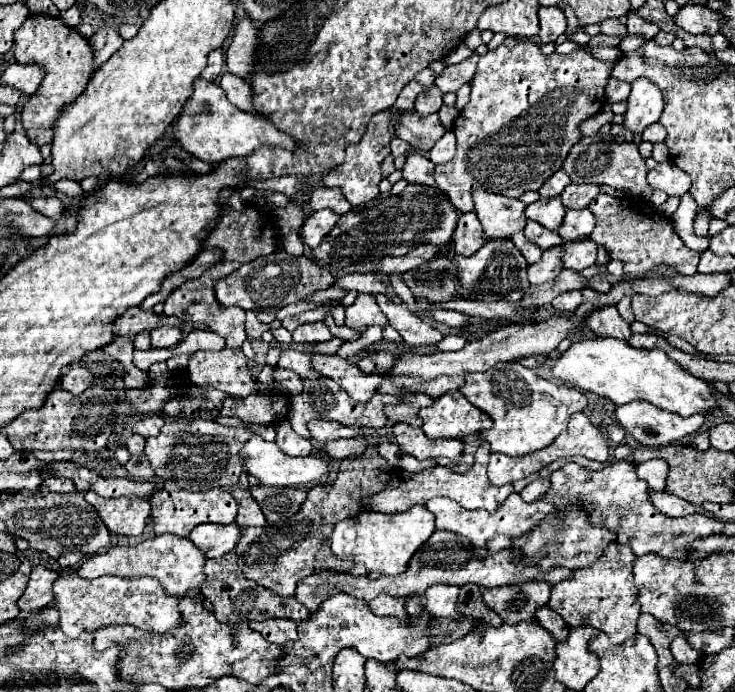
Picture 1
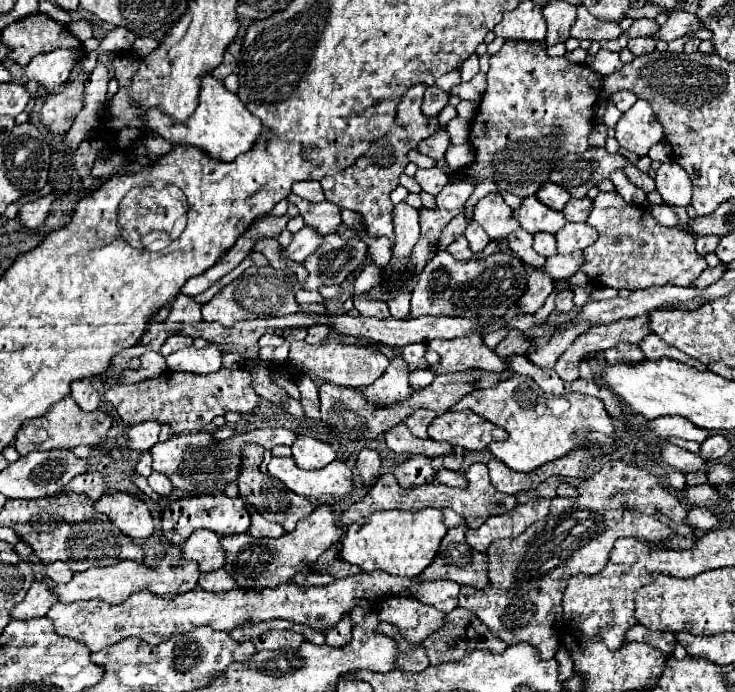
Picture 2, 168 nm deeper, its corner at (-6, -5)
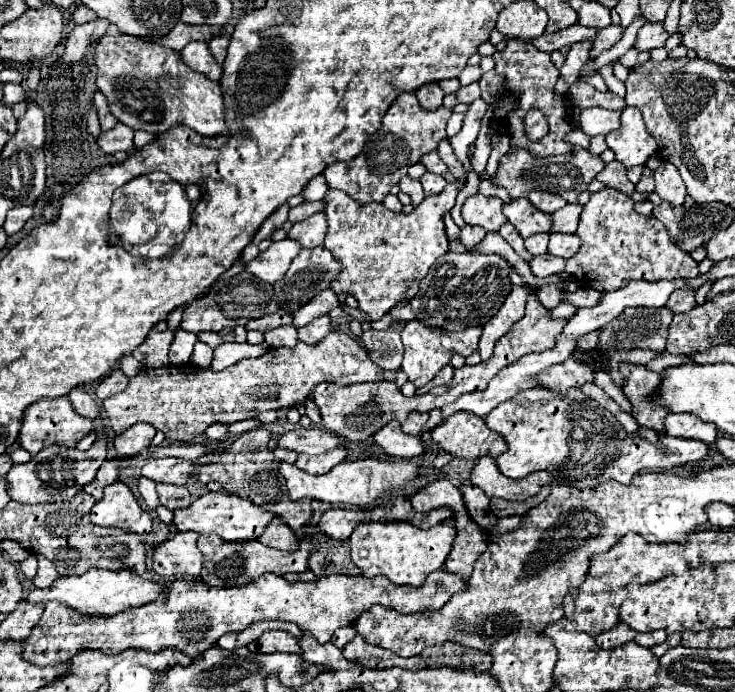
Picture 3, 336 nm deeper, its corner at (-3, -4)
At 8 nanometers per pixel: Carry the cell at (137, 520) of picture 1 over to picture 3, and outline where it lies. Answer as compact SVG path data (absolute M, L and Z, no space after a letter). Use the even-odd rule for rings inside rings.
M121 481L107 485L103 499L91 509L91 521L101 527L119 527L139 535L149 533L153 525L151 515L139 507L131 489Z

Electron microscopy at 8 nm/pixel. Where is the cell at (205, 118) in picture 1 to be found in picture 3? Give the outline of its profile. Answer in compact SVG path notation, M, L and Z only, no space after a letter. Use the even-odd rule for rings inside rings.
M109 25L95 47L95 67L97 89L107 97L111 113L131 129L159 135L175 125L185 125L205 137L227 133L221 85L187 67L179 51L123 35L115 25Z

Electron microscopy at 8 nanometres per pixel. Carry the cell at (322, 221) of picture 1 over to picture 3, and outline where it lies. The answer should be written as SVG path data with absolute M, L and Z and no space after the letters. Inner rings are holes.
M291 239L273 241L271 247L267 251L261 251L259 257L255 257L253 261L249 261L245 269L265 283L275 283L283 279L289 269L289 263L297 257L299 251L299 245L295 245L295 241Z

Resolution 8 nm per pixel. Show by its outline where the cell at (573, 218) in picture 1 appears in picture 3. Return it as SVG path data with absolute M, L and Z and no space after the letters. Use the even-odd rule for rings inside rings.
M555 233L551 235L551 241L549 241L549 253L561 259L571 259L579 251L579 247L581 247L581 241L575 233L573 235Z

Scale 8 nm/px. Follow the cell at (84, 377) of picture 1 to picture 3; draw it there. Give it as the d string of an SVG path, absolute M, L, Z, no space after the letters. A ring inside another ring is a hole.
M75 387L75 389L69 393L69 401L71 401L71 405L75 407L75 411L77 411L81 417L97 419L99 413L101 413L101 409L99 409L99 405L95 403L95 399L93 399L89 393L85 393L83 389L79 389L79 387Z

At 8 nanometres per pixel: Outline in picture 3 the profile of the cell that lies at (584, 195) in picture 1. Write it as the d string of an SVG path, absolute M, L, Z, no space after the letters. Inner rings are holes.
M577 203L565 205L563 209L559 209L551 215L553 225L551 225L549 233L575 233L577 223L579 223L579 215L581 215L581 205L577 205Z

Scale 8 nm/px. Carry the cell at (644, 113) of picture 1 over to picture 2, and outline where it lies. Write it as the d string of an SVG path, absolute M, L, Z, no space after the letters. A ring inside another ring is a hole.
M636 100L636 104L622 114L616 124L616 140L622 148L646 156L650 146L664 138L662 124L658 122L650 102Z

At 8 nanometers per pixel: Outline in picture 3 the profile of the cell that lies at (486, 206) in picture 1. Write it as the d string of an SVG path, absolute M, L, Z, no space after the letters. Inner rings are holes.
M473 195L467 197L463 203L461 215L467 225L479 225L485 231L497 231L503 223L507 223L507 217L503 215L503 203L497 197L485 197L485 195Z

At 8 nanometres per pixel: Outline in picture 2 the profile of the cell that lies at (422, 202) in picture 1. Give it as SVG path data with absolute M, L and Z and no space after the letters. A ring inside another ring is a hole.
M338 232L324 236L324 244L304 262L310 274L302 288L316 290L322 284L342 284L368 258L366 244L358 242L358 238L342 238Z

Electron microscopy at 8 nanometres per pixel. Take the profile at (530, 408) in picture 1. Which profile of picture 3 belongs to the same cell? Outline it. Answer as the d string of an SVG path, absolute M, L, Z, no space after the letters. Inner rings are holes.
M526 389L513 399L495 407L485 423L491 431L503 435L509 451L497 457L499 469L509 479L523 479L535 471L549 471L559 475L565 485L577 489L595 489L601 483L613 479L619 483L631 483L633 475L649 469L673 469L707 455L709 447L695 439L661 437L657 445L639 437L639 433L627 433L623 425L603 409L599 403L587 399L581 389L575 389L571 397L555 397L549 389Z

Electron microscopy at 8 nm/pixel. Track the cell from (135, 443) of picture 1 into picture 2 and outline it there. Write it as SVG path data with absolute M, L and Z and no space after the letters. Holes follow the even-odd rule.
M140 452L140 460L136 464L136 472L142 476L152 474L152 454L150 452Z

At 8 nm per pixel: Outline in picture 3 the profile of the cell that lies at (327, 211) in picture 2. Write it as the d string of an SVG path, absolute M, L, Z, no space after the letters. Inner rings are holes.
M315 213L305 221L295 223L287 237L295 239L303 249L313 249L323 243L325 233L327 233L327 219L323 217L323 213Z

